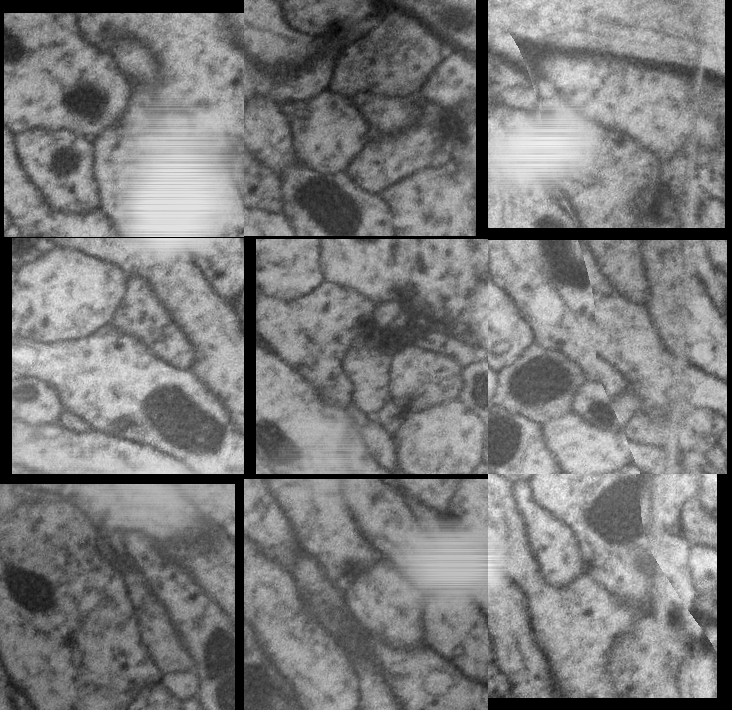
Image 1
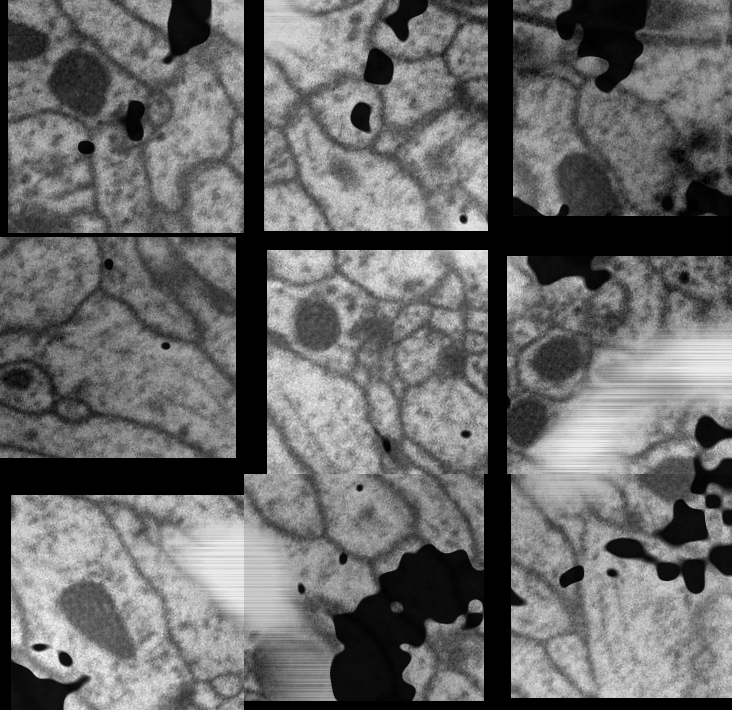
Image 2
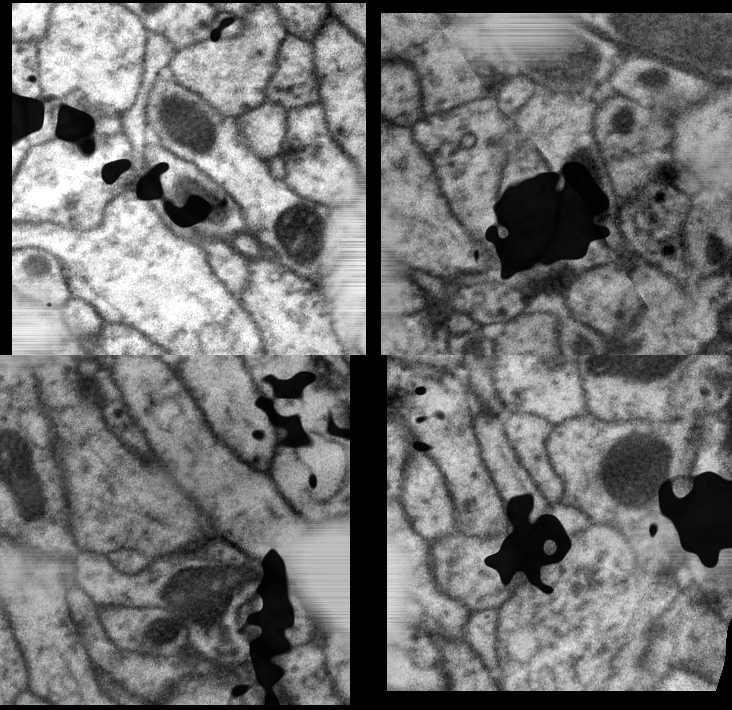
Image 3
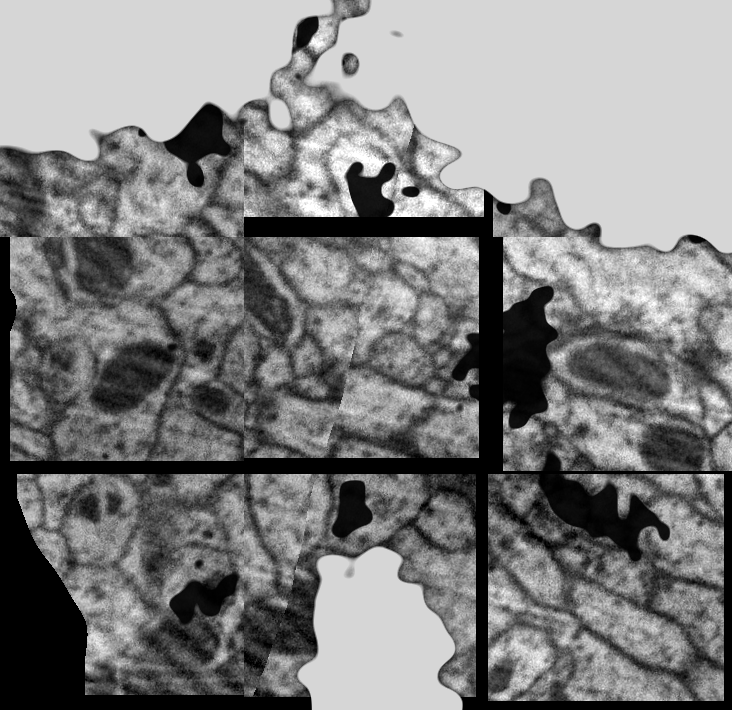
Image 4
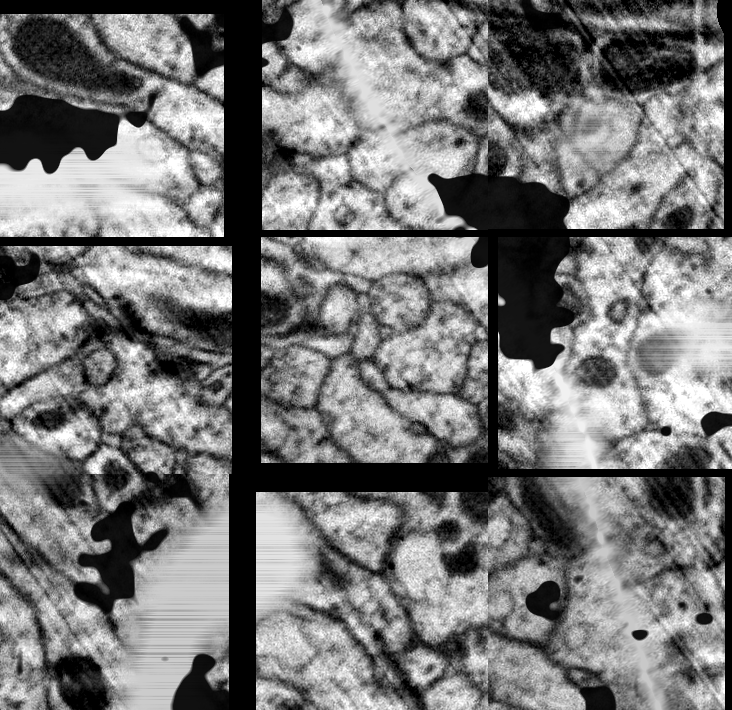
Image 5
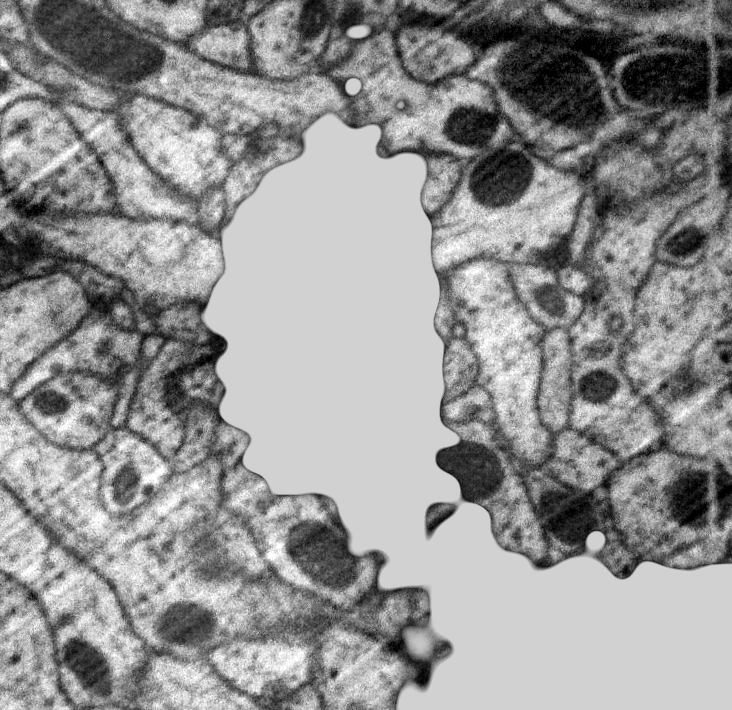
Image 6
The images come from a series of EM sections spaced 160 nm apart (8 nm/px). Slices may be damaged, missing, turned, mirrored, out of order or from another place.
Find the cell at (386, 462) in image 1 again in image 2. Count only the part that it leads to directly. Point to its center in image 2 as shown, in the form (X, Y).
(383, 408)

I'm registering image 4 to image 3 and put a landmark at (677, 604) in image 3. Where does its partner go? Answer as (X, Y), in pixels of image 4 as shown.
(15, 175)

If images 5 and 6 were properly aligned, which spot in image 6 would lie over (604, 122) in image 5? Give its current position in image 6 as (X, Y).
(618, 141)

